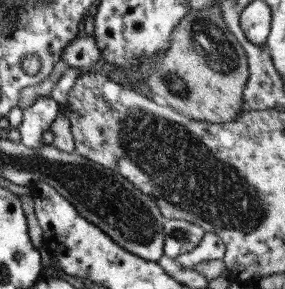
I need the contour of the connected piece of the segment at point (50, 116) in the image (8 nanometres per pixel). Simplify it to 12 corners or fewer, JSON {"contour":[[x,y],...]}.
{"contour":[[37,96],[16,128],[21,144],[39,148],[57,118],[57,102]]}

